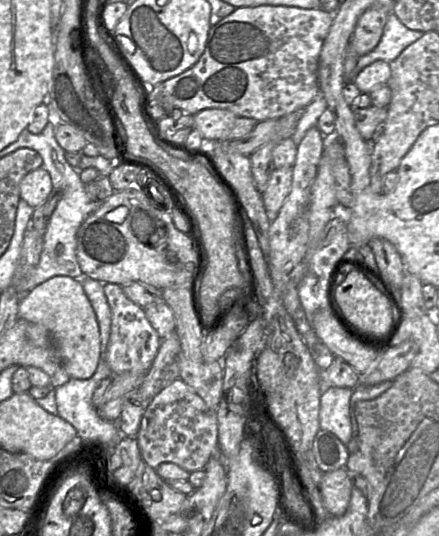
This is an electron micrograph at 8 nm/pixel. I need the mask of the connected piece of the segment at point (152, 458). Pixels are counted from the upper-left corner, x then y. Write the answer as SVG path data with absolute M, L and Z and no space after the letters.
M182 379L163 388L149 403L136 434L142 459L156 469L163 462L179 465L188 472L204 469L218 450L217 412Z

